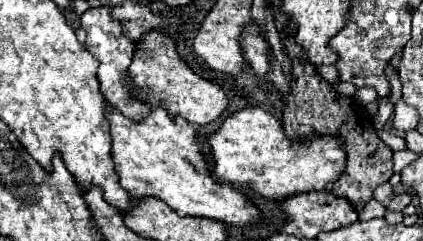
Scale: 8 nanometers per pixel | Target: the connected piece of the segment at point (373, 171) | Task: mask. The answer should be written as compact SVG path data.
M282 36L284 50L292 62L290 70L290 92L284 96L284 130L290 138L312 138L316 134L336 134L344 138L344 146L348 150L348 164L344 174L332 184L332 192L336 196L346 198L362 210L368 200L372 200L372 194L376 186L382 182L388 182L392 172L392 150L378 138L374 122L366 108L358 102L354 102L350 96L338 94L330 82L326 82L316 66L302 60L302 46L294 42L294 36Z

